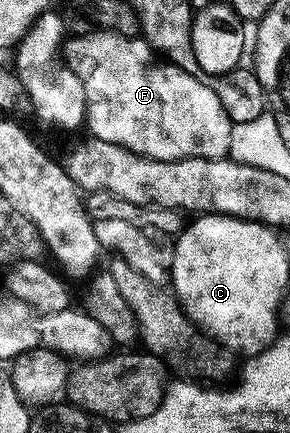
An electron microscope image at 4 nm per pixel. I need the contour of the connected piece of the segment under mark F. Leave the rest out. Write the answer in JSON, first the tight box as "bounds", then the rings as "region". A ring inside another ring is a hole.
{"bounds":[64,31,232,160],"region":[[[93,31],[64,44],[65,63],[82,79],[86,95],[84,124],[90,127],[89,135],[93,139],[112,142],[138,156],[147,156],[149,160],[187,160],[193,156],[221,160],[229,153],[232,125],[224,106],[220,106],[220,98],[216,98],[205,79],[163,62],[145,38]]]}

